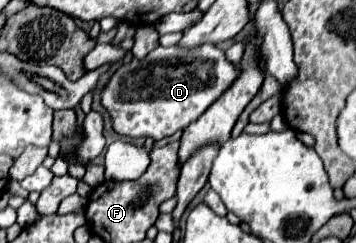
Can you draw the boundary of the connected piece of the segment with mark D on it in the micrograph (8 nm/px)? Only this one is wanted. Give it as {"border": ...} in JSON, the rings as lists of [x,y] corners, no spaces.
{"border":[[[213,44],[197,48],[157,46],[145,58],[123,62],[105,88],[101,104],[111,118],[113,132],[129,138],[163,140],[197,120],[237,78],[237,68],[225,58],[225,52]]]}

